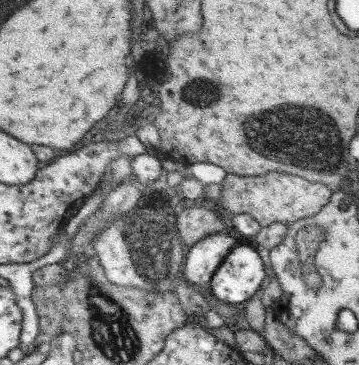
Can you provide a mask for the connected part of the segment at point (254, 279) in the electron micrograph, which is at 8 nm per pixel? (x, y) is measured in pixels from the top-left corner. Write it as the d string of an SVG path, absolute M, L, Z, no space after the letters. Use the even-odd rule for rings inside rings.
M250 245L235 246L212 280L215 296L231 304L251 300L270 278L263 256Z

